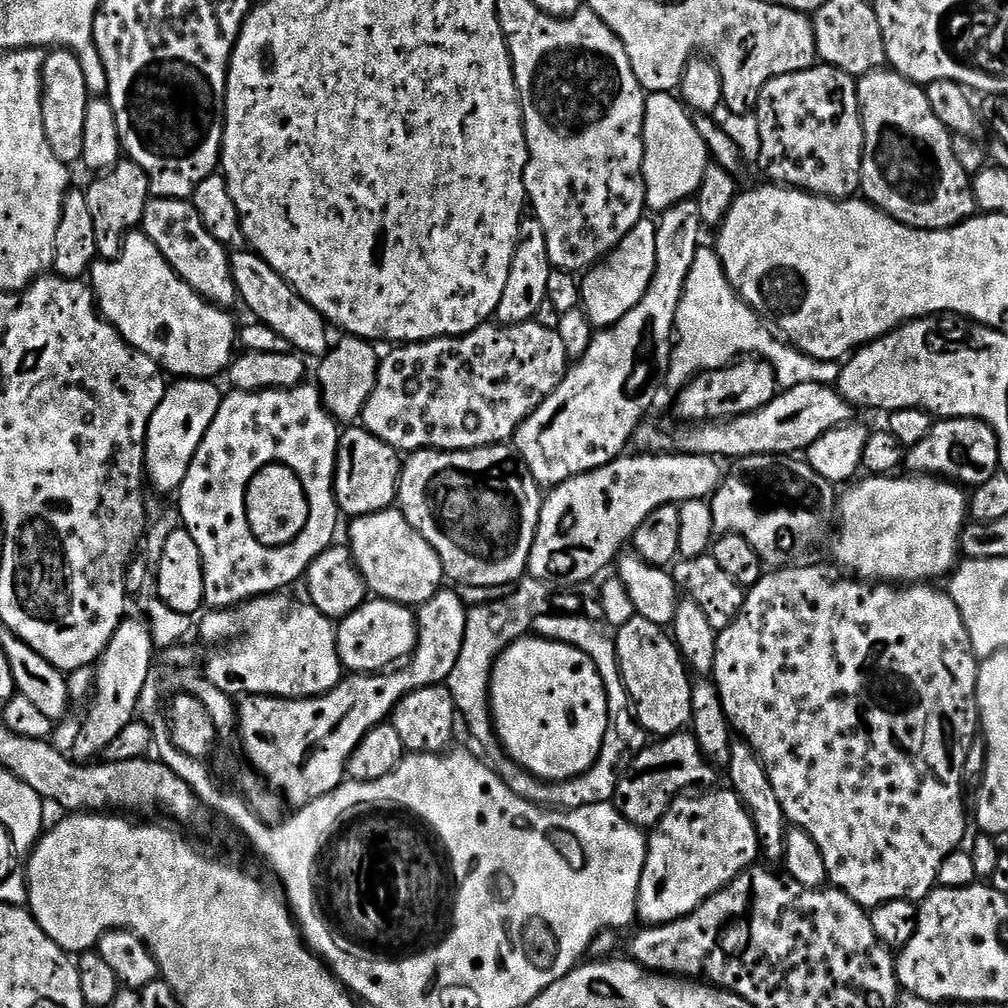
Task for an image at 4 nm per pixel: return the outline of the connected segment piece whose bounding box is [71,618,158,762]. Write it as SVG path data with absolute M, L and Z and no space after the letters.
M125 618L120 621L114 638L110 638L106 650L100 655L99 661L95 665L94 695L90 700L92 705L87 705L82 730L79 731L78 738L75 739L71 750L71 755L77 761L92 762L103 757L106 746L110 746L110 742L114 742L114 738L118 738L118 733L127 724L137 719L139 698L147 675L154 669L152 655L157 652L158 648L153 643L146 619Z

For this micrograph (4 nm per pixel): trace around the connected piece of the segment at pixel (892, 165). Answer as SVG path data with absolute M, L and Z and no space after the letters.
M877 70L867 72L865 76L859 77L858 91L860 94L860 117L864 123L864 157L862 158L862 174L860 175L860 192L863 199L872 204L875 208L881 208L886 215L902 222L911 228L925 228L931 232L938 232L941 228L953 228L956 224L961 224L964 220L977 215L978 209L974 190L972 189L973 177L966 170L962 170L958 157L954 154L952 145L953 135L942 122L938 122L933 108L930 106L930 98L927 91L921 85L915 84L912 80L907 80L904 76L899 76L897 72L891 70Z

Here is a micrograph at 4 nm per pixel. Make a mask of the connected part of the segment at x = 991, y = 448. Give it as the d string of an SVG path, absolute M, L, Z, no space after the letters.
M937 419L930 434L906 452L906 468L912 474L947 478L961 486L975 486L1001 471L1000 443L996 432L980 420Z

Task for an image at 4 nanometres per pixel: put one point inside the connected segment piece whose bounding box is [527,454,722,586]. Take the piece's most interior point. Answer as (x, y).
(584, 522)

